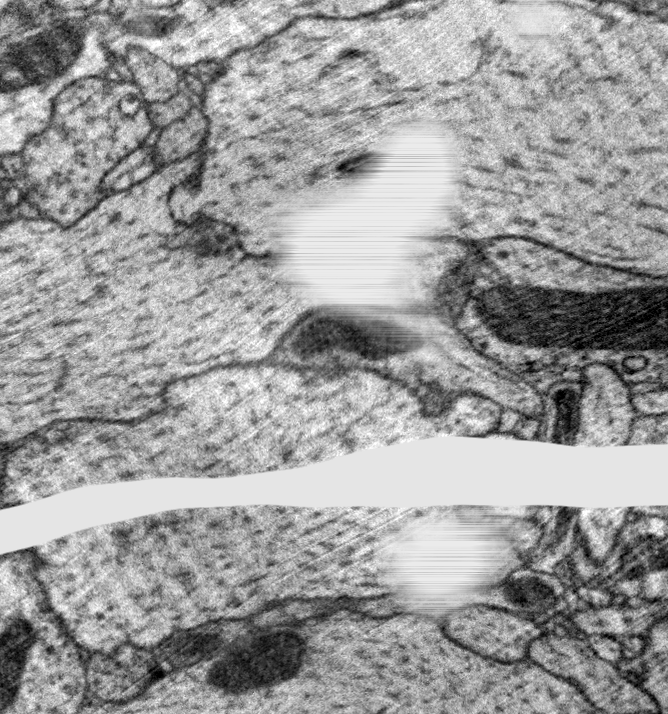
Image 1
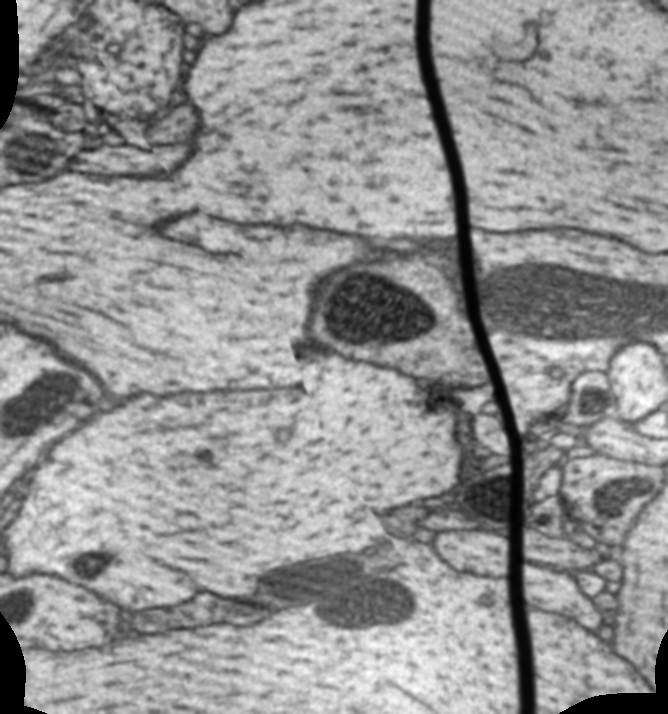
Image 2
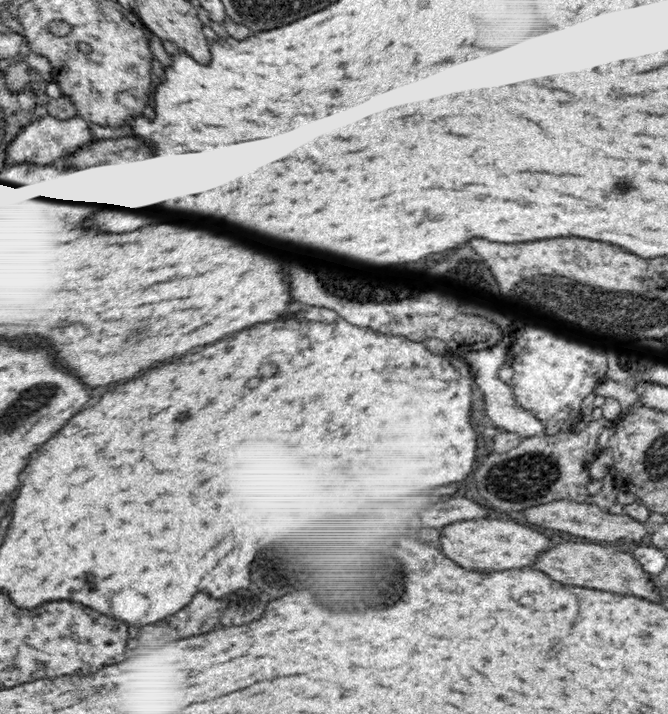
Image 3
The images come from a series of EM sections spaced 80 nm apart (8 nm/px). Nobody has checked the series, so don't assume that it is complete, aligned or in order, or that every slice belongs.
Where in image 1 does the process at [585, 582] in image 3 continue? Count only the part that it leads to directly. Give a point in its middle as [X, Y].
[573, 659]

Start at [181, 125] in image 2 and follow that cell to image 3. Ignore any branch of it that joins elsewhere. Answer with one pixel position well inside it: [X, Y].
[124, 155]

